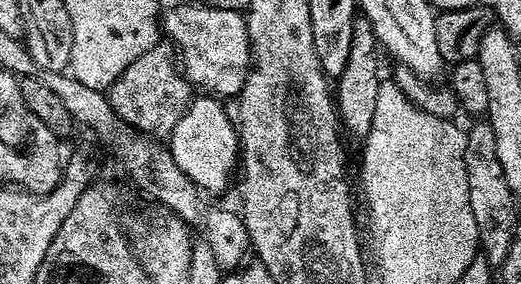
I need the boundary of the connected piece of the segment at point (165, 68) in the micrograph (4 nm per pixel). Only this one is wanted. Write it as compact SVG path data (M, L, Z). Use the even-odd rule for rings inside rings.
M160 41L127 67L123 76L109 88L109 98L112 108L128 127L146 136L167 137L187 111L187 104L193 98L191 90L192 84L183 74L172 44Z

